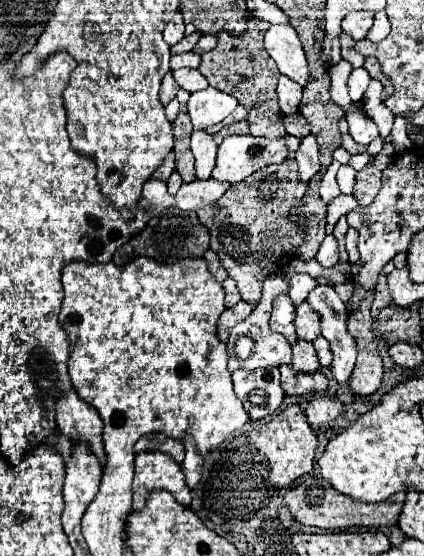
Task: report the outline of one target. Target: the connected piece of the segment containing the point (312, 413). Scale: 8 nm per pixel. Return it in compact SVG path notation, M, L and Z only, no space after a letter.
M313 399L309 405L307 405L307 421L313 429L321 427L321 425L327 425L329 421L337 419L339 415L343 413L343 405L341 401L337 399Z

